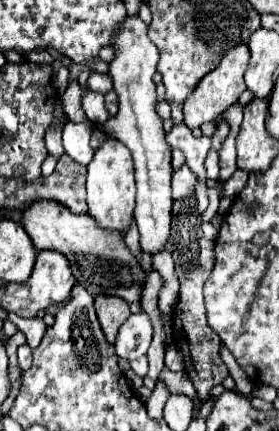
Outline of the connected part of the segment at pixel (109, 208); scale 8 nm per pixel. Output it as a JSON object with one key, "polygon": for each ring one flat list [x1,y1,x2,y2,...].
{"polygon":[[106,140,94,154,92,162,88,164,88,214,96,220,96,226,104,230,126,232,134,218,134,164,128,148,116,140]]}

